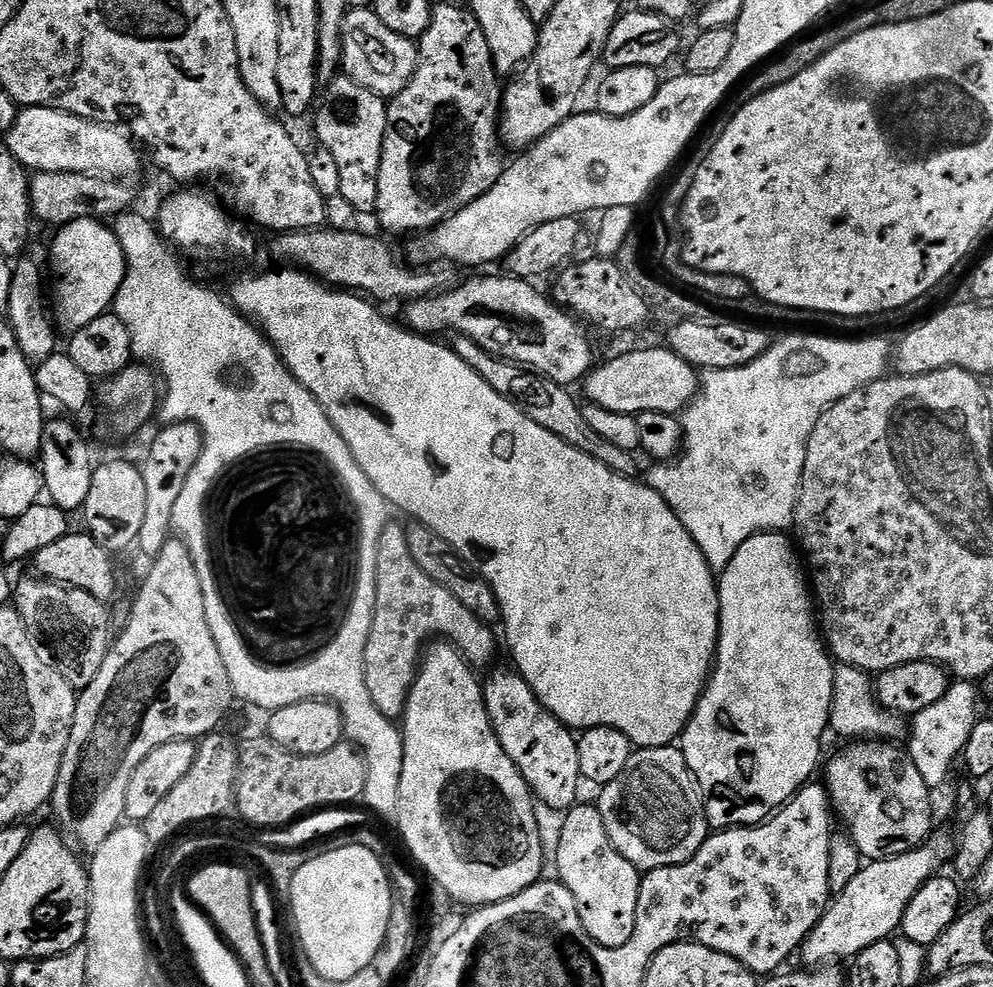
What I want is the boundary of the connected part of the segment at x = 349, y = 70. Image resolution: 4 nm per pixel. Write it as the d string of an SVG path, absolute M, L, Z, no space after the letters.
M349 9L343 20L341 56L341 69L347 79L352 79L375 96L391 100L412 80L417 60L419 60L419 49L411 37L390 30L373 9Z

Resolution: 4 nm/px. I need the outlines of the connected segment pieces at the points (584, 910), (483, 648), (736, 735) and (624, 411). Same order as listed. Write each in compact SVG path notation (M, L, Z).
M577 803L563 817L560 841L556 844L558 879L570 890L574 911L580 915L590 939L604 948L621 948L630 942L636 929L642 872L626 862L610 842L599 807L595 803L584 803Z
M389 522L377 546L376 611L365 650L367 671L376 672L376 676L368 674L365 678L374 706L389 718L403 717L404 705L408 702L422 660L420 647L435 636L451 642L469 664L486 663L496 652L496 636L488 628L491 627L466 610L450 590L424 573L408 553L406 528Z
M759 532L757 536L742 542L734 558L730 558L728 565L719 573L720 636L716 639L714 671L678 741L678 747L684 753L684 760L692 772L692 779L696 781L702 793L704 814L708 818L709 825L716 830L746 828L750 824L760 824L777 808L787 804L805 784L813 779L812 771L820 764L820 739L824 736L824 728L826 732L830 724L834 661L818 631L818 620L814 615L814 596L810 591L810 580L806 575L805 565L793 541L791 539L788 541L786 537L784 532Z
M661 346L628 352L625 356L614 357L601 368L600 365L593 367L583 381L582 389L593 405L618 414L637 417L642 412L657 412L663 416L676 416L695 401L701 383L697 369Z

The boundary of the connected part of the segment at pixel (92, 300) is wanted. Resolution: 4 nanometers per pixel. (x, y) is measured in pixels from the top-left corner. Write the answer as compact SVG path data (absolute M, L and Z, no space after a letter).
M96 218L86 220L75 220L63 225L52 244L52 260L56 263L56 272L60 275L60 312L68 320L74 322L76 328L86 326L94 322L94 318L105 315L115 305L116 295L126 278L128 263L124 257L122 246L118 242L115 231L108 228L107 223Z

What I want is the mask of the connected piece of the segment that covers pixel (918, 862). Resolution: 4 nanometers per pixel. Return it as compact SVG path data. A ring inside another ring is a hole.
M935 836L911 852L889 856L887 860L874 860L857 870L846 887L835 893L823 918L812 927L808 939L800 945L798 956L808 963L805 965L820 966L835 961L832 960L835 956L851 958L866 950L866 946L889 939L893 935L891 932L899 929L908 900L943 869L940 867L944 859L947 861L953 855L953 841L948 841L944 836Z

